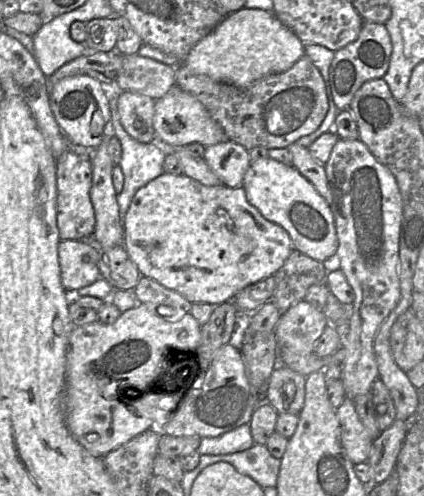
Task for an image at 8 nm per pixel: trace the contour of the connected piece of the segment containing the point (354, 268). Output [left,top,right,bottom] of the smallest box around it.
[324,138,402,400]

